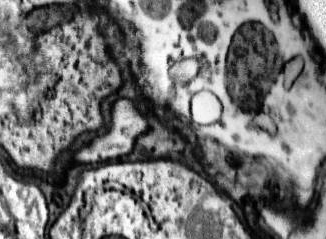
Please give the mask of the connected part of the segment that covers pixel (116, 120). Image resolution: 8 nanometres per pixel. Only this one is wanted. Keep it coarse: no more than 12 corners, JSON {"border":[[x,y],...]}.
{"border":[[131,100],[111,106],[105,134],[81,146],[75,162],[99,164],[131,152],[147,120]]}

